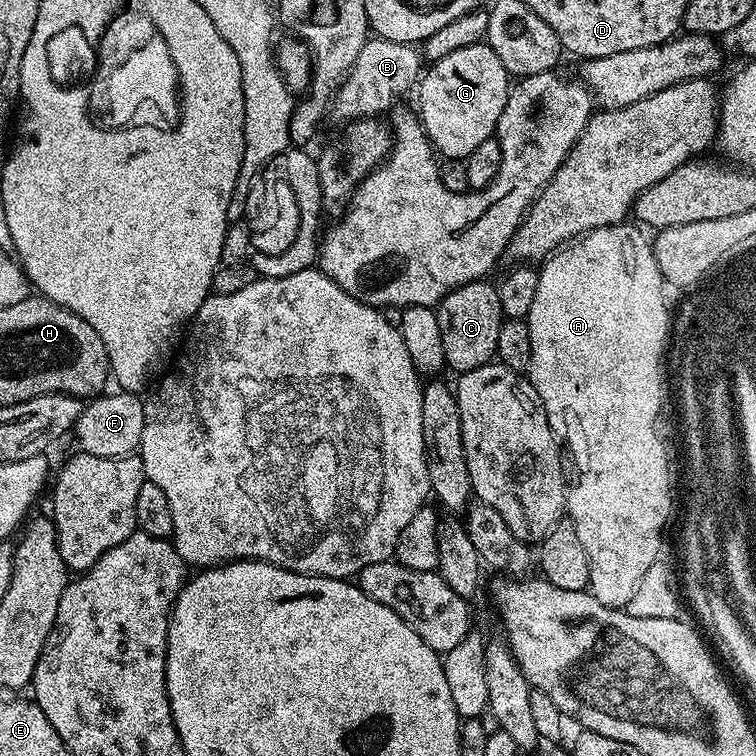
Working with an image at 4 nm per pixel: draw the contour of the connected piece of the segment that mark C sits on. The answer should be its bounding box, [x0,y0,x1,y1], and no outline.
[436,281,504,373]

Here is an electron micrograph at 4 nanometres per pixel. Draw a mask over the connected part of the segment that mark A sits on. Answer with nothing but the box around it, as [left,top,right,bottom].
[526,223,674,609]

